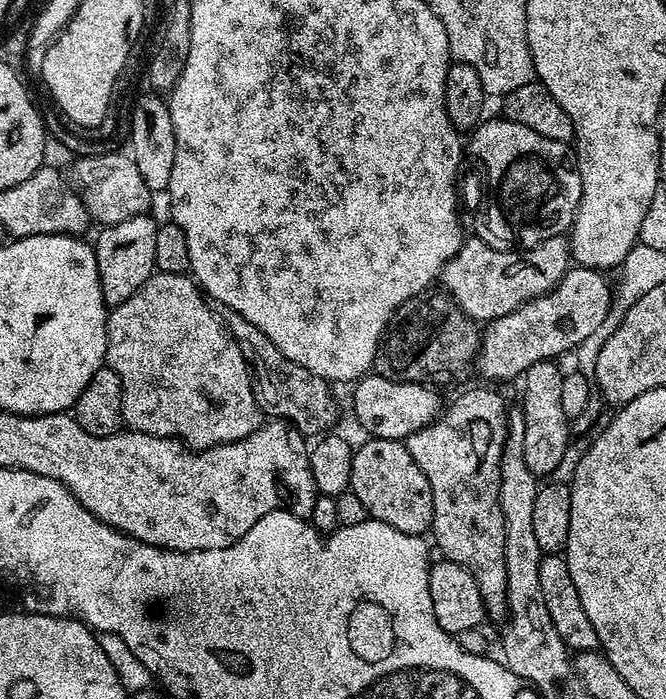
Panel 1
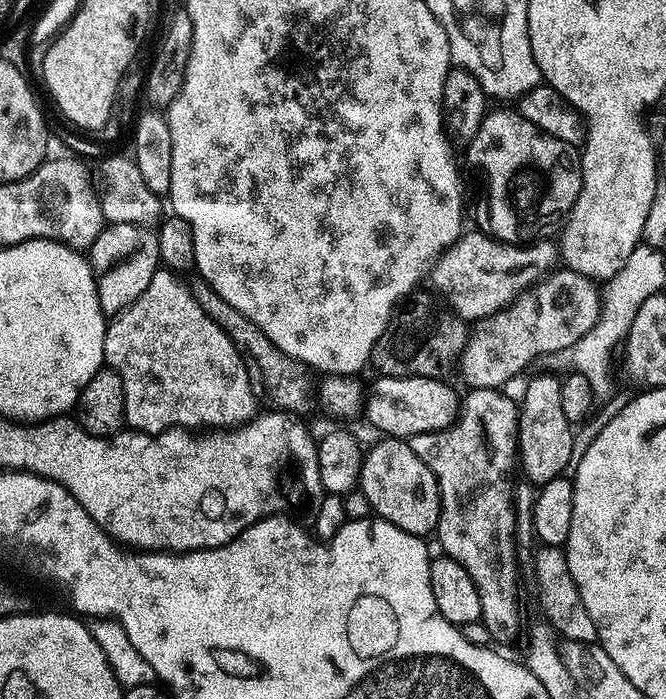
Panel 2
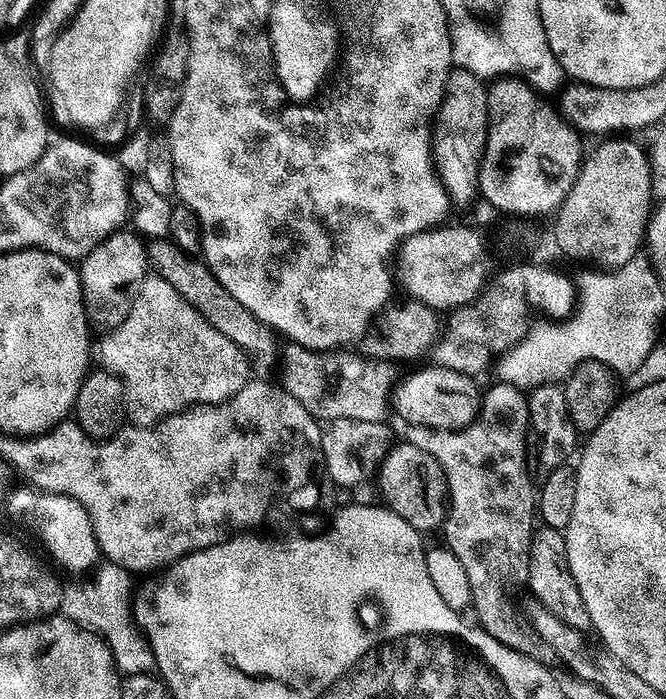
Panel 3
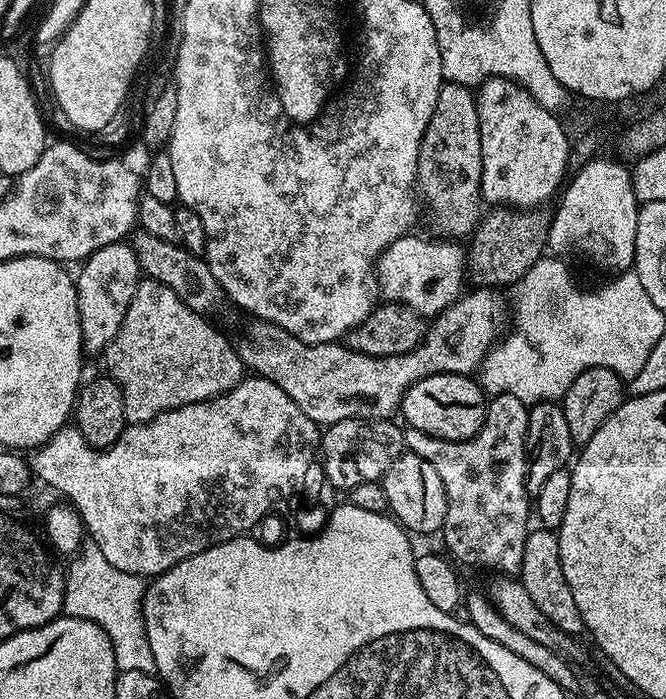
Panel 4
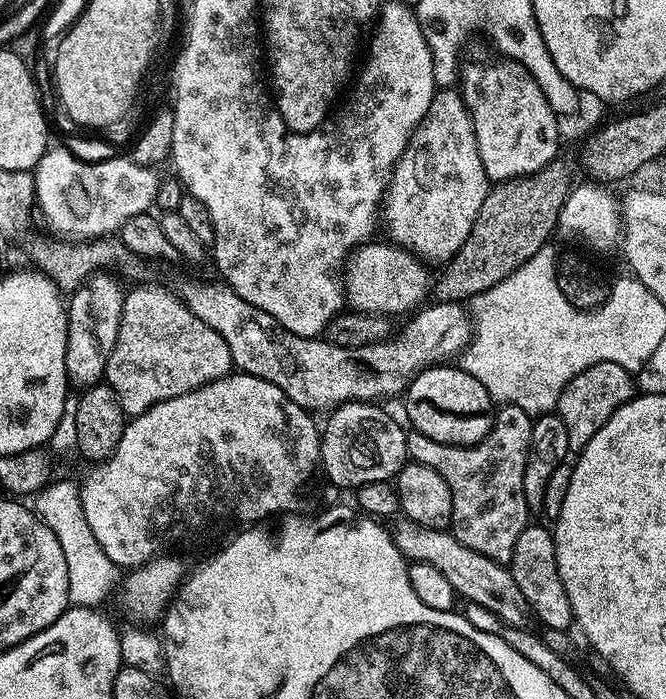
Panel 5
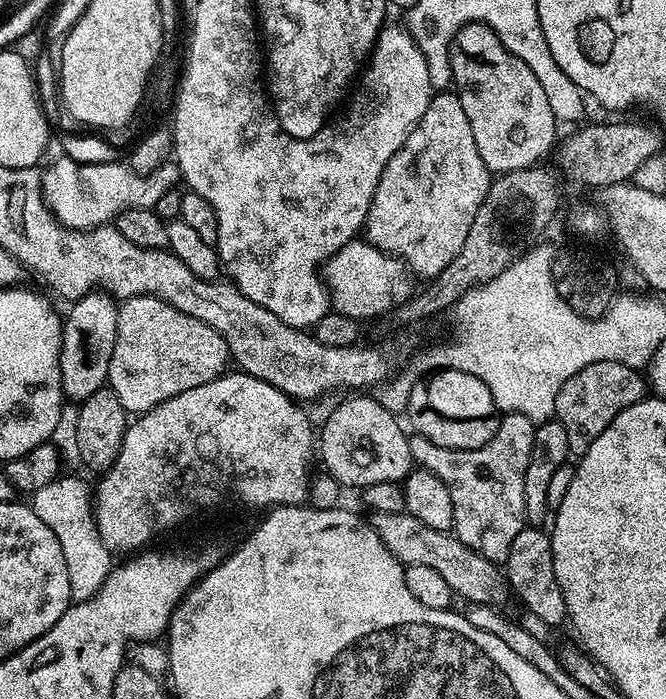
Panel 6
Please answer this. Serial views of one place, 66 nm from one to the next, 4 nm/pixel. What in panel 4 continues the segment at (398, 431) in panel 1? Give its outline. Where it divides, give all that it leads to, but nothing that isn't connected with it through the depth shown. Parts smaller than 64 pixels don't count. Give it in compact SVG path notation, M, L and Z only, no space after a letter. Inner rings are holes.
M443 372L422 378L409 386L399 411L404 412L403 423L409 428L417 428L443 440L468 440L484 425L486 393L471 375Z

